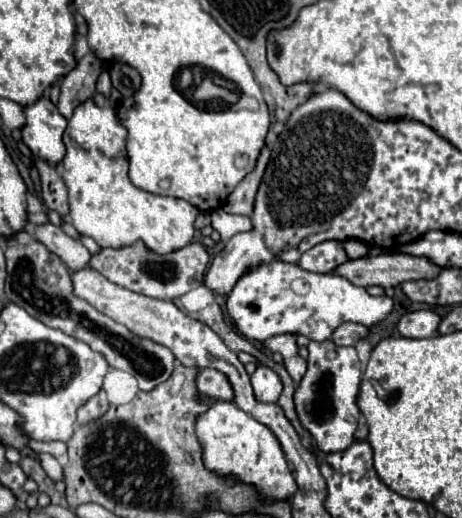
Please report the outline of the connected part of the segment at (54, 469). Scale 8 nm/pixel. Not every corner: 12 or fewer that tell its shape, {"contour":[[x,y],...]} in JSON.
{"contour":[[40,453],[40,465],[52,481],[62,481],[60,463],[48,455]]}

